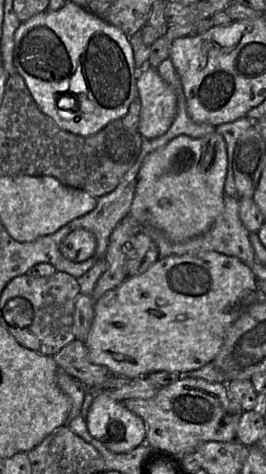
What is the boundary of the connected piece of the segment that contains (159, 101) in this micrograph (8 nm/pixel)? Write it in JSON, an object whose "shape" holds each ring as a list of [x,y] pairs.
{"shape":[[[154,67],[148,68],[137,78],[137,90],[141,102],[138,132],[144,139],[165,134],[177,112],[175,93]]]}

